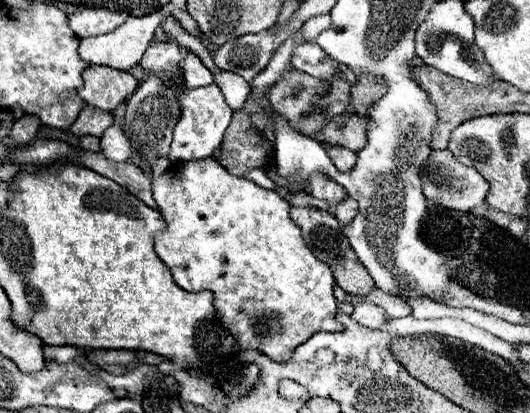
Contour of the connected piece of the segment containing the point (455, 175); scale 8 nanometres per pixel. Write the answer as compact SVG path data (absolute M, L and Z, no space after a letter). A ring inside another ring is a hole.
M448 149L430 153L428 165L422 169L420 179L422 179L422 193L430 201L434 201L436 205L454 209L454 211L462 211L462 213L472 211L474 207L482 205L488 195L488 181L484 181L484 177L480 177L476 169L466 167L460 161L456 161L456 157L452 157Z

